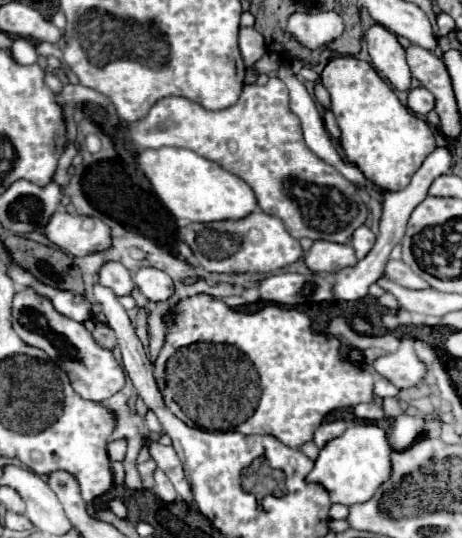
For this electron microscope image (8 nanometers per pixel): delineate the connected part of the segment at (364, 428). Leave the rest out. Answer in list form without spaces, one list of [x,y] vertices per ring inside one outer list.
[[[352,422],[340,437],[330,439],[320,449],[306,481],[322,485],[330,493],[332,503],[354,505],[368,501],[386,477],[390,477],[390,445],[384,429],[376,423]]]

